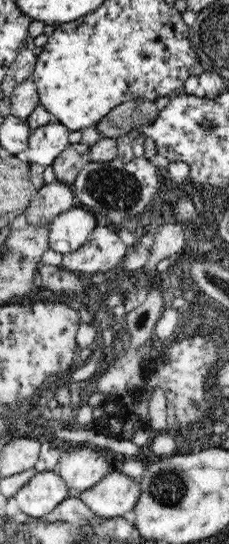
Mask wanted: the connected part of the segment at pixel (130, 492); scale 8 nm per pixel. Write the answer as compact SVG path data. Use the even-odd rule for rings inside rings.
M112 469L93 488L84 490L80 498L99 517L123 517L137 506L141 487L134 478Z

